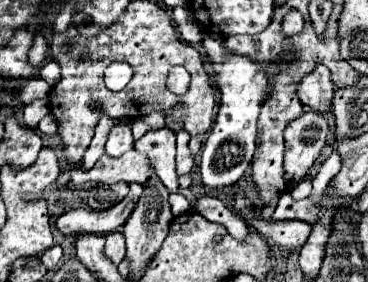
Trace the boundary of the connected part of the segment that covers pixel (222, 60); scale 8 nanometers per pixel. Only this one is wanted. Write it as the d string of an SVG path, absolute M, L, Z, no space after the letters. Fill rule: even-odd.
M207 34L203 38L203 50L205 50L207 62L213 64L213 80L221 94L221 102L219 102L219 112L213 122L213 128L203 144L199 170L203 176L203 184L211 190L217 190L217 188L235 184L249 168L253 154L255 154L257 118L259 118L263 102L271 96L273 76L283 72L281 62L291 64L291 62L299 60L299 50L295 50L295 46L281 50L281 54L277 58L271 58L267 68L259 66L255 58L227 50L225 40L219 34Z

